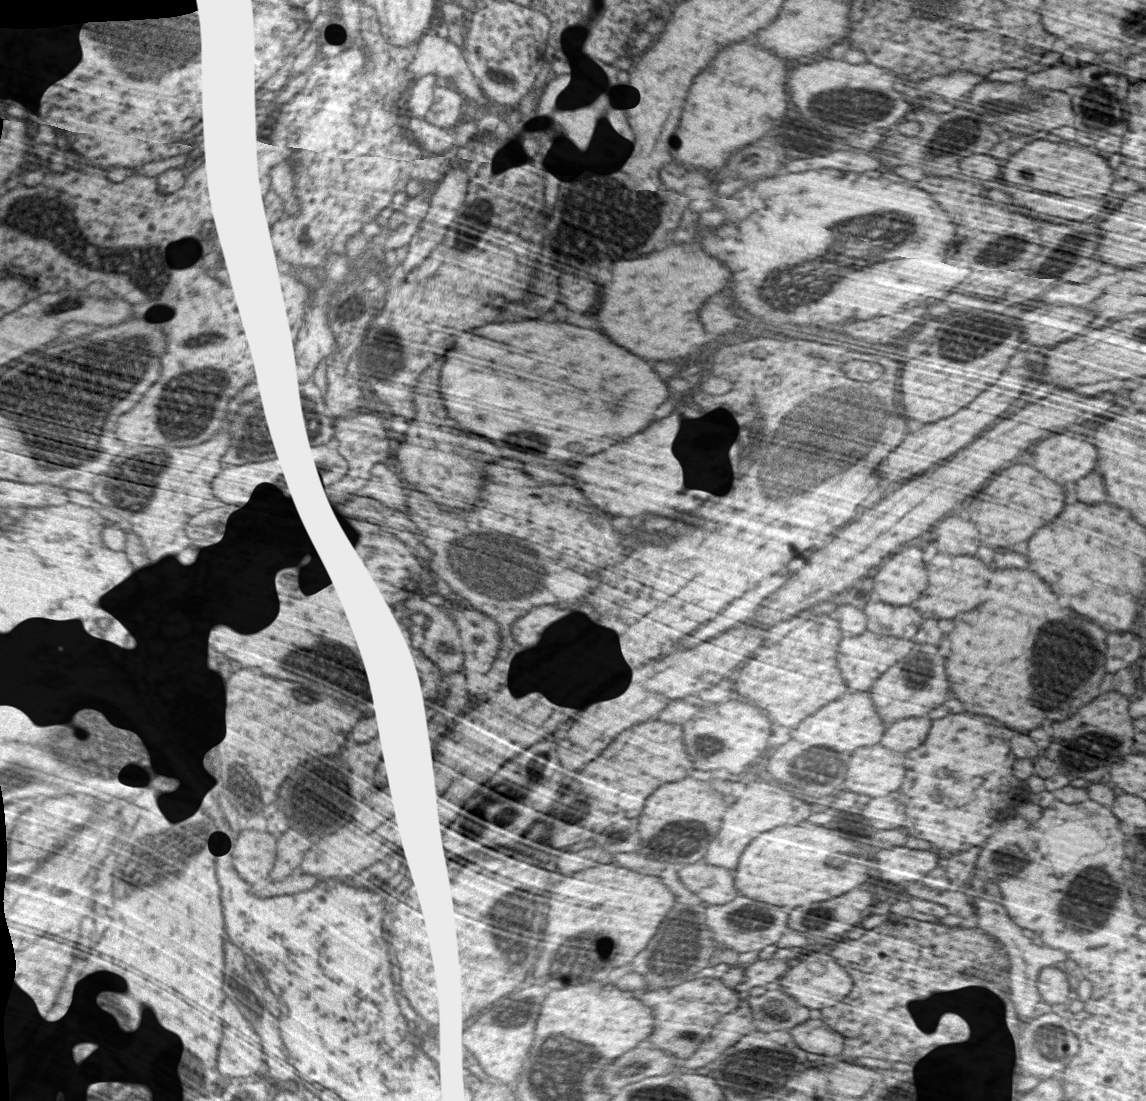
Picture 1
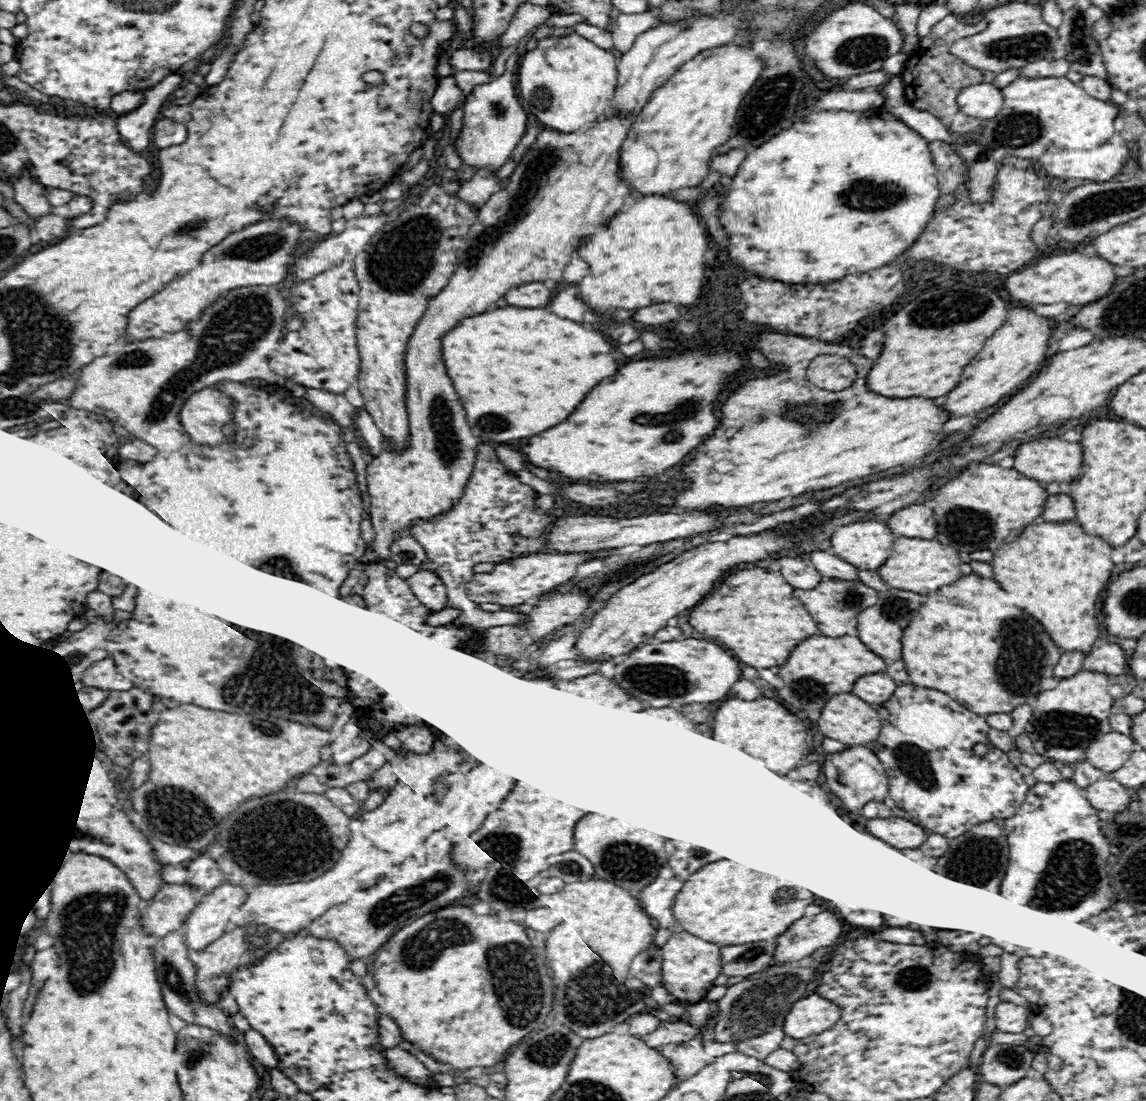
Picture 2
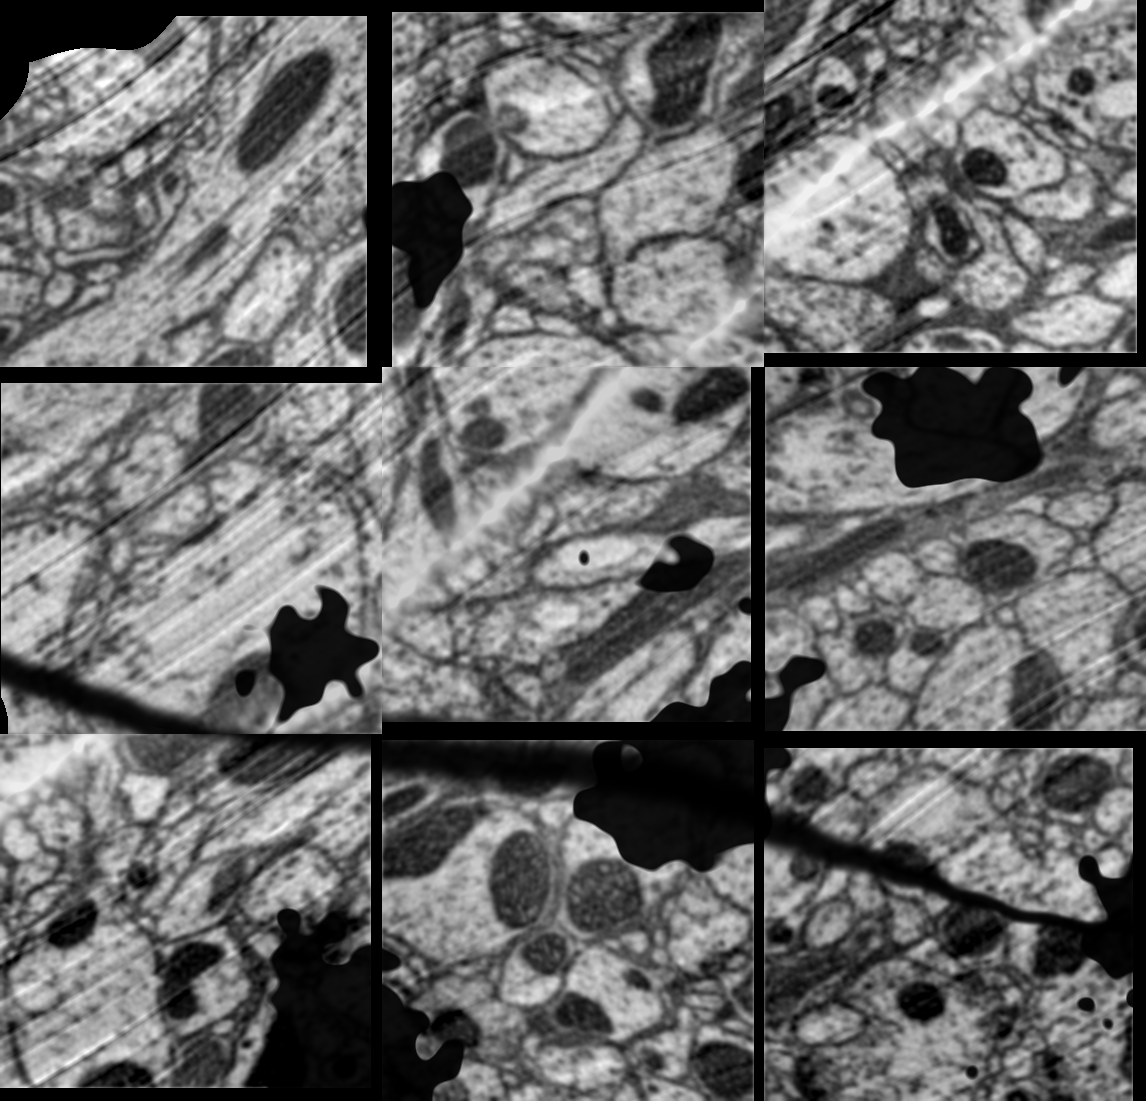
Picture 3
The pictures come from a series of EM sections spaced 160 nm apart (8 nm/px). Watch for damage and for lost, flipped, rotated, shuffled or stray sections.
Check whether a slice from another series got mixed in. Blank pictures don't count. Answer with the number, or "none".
none

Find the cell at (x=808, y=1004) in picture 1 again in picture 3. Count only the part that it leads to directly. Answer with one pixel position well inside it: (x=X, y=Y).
(x=833, y=1024)

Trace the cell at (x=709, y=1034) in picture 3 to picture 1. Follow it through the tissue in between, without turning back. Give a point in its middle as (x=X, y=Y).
(x=759, y=1064)

